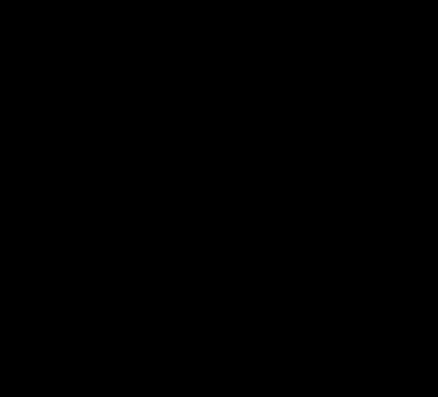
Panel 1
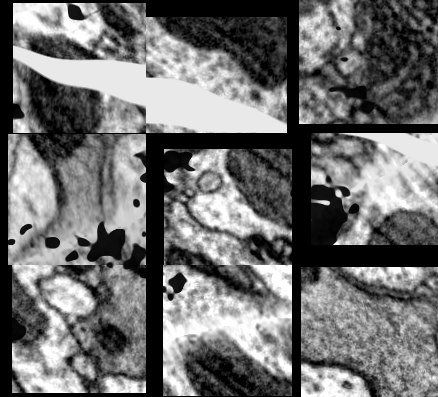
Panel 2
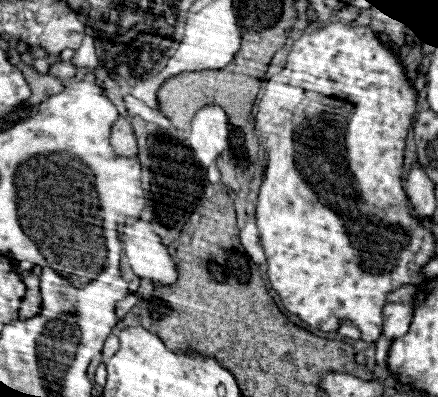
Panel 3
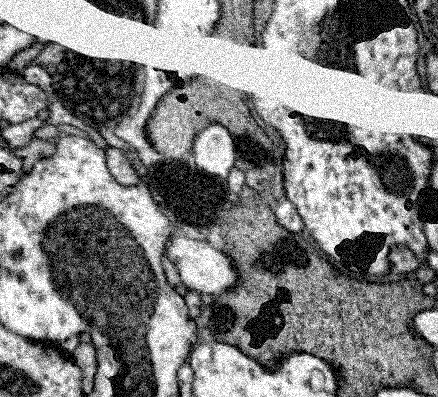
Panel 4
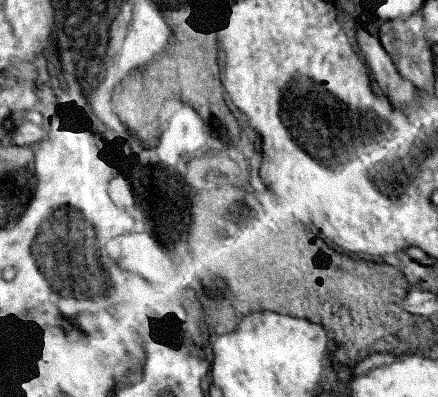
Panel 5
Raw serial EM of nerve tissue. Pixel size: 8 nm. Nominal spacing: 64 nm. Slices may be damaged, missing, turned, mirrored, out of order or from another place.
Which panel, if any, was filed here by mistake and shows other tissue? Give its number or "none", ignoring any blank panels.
none

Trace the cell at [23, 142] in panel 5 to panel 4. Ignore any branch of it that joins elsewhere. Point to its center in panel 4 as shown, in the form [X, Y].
[49, 132]

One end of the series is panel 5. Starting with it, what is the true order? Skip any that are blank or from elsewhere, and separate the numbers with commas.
5, 2, 3, 4

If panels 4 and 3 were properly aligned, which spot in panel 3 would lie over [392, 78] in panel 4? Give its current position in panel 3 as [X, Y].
[379, 188]

